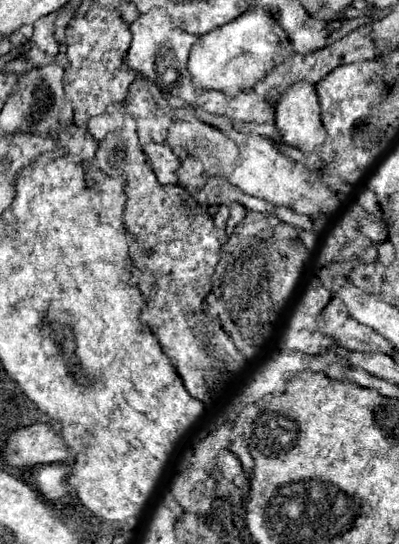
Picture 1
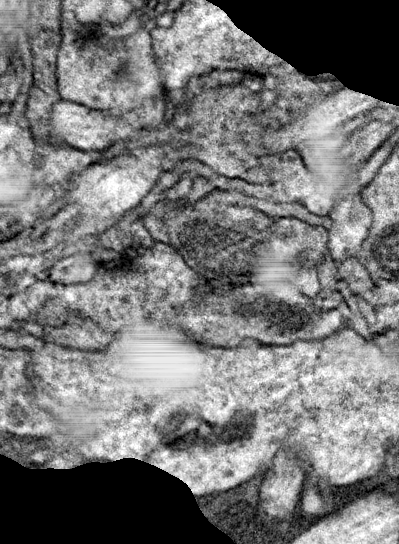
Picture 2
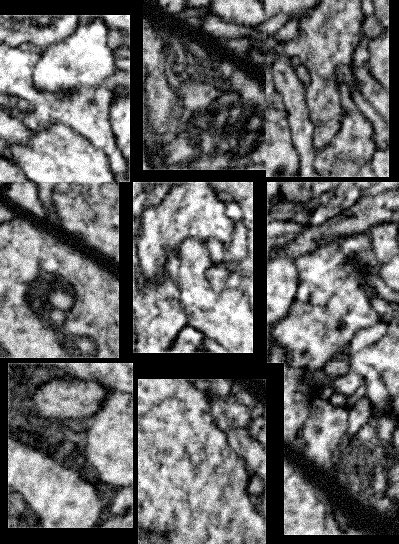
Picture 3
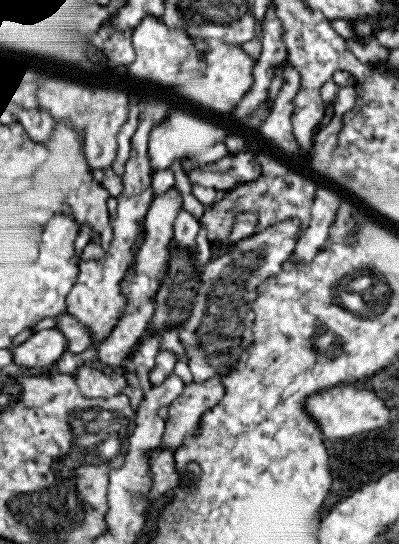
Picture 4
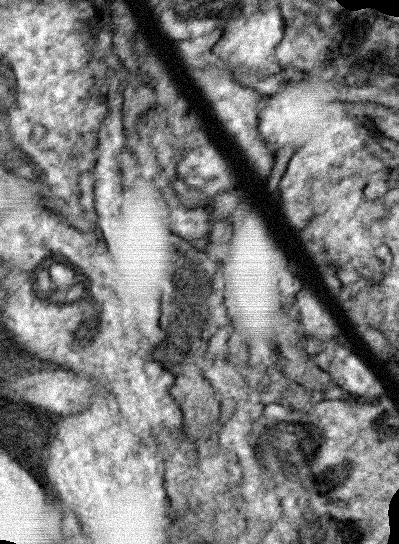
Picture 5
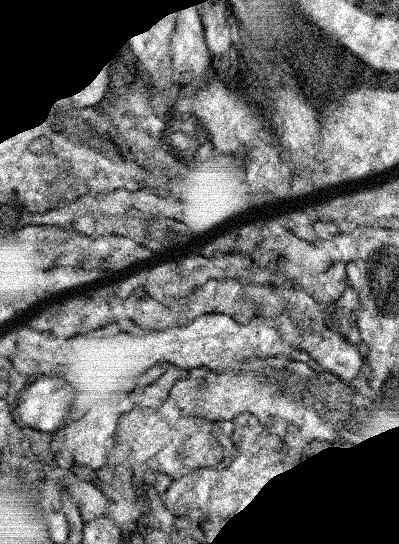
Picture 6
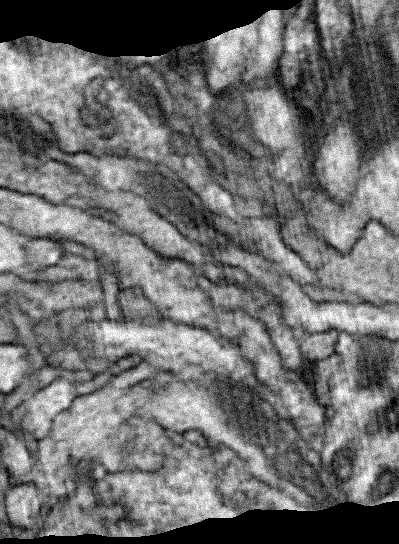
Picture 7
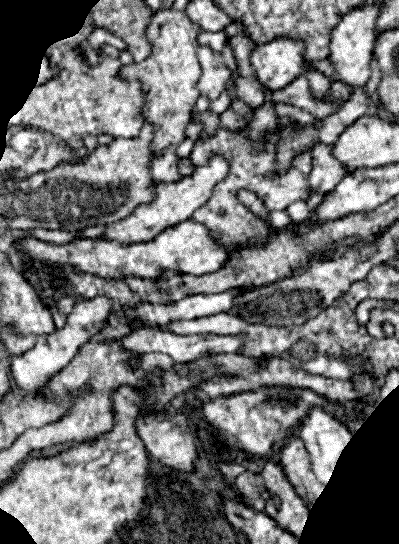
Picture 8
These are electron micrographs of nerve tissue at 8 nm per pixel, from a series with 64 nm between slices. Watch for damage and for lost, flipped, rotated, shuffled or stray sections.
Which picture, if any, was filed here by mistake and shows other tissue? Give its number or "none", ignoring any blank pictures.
none

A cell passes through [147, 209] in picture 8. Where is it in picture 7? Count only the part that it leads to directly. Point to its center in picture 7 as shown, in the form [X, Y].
[173, 347]

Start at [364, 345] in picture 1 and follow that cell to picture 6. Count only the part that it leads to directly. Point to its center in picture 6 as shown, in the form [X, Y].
[306, 313]

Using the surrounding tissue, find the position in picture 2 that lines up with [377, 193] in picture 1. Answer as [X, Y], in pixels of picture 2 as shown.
[216, 66]

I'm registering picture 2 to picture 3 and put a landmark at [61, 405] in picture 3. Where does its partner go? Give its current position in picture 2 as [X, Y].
[287, 485]

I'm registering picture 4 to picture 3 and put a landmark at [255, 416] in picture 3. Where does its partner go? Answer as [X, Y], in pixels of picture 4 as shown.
[168, 412]

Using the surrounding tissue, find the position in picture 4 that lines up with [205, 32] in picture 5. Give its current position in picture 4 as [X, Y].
[210, 37]

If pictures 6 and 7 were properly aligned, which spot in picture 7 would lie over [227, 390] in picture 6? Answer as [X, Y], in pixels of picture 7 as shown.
[188, 404]

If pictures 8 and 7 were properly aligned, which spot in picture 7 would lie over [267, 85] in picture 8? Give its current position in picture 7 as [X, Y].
[18, 357]

